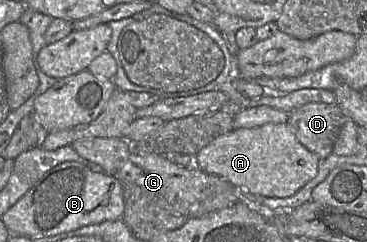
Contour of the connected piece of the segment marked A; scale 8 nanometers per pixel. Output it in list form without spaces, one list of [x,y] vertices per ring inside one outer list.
[[[288,123],[231,130],[202,148],[194,160],[197,168],[225,179],[251,196],[278,198],[294,195],[315,178],[320,162],[299,142]]]

